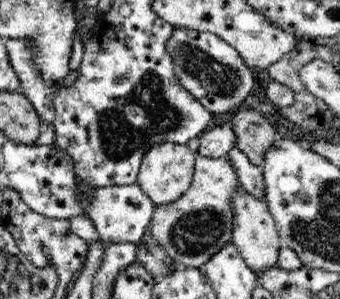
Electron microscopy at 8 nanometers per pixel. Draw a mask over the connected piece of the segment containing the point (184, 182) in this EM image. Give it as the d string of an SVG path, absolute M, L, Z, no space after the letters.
M162 143L151 147L150 151L146 152L137 176L137 184L155 206L174 203L180 195L184 195L190 189L195 171L196 153L193 153L187 144L179 145L176 143Z

